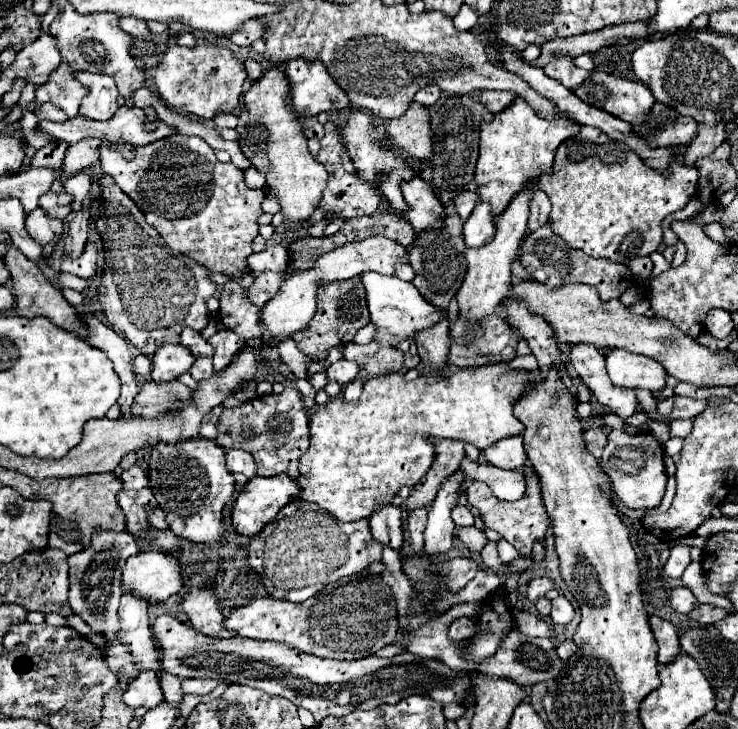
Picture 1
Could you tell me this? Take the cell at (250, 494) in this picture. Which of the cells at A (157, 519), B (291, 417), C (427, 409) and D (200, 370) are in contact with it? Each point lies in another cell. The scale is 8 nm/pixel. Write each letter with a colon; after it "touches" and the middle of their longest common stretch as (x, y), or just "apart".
A: apart
B: touches (276, 474)
C: touches (298, 487)
D: apart

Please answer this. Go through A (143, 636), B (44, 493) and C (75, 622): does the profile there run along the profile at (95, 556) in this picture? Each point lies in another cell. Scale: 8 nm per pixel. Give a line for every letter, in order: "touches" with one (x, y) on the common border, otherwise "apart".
A: touches (119, 641)
B: touches (91, 535)
C: touches (83, 620)

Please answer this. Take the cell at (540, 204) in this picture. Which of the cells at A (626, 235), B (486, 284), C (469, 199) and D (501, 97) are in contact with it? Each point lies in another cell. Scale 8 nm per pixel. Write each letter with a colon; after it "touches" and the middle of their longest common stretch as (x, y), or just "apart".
A: touches (549, 200)
B: touches (529, 210)
C: apart
D: apart

